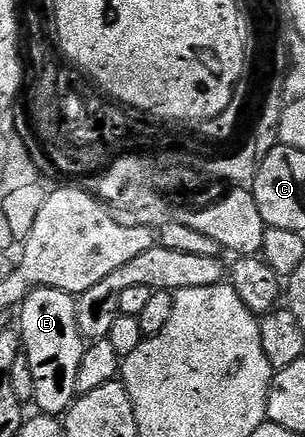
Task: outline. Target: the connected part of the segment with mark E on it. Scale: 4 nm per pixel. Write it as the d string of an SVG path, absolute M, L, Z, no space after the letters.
M40 287L20 305L21 347L27 356L34 378L33 401L45 416L59 417L67 412L77 393L78 369L81 366L86 340L79 328L75 297L53 287Z

